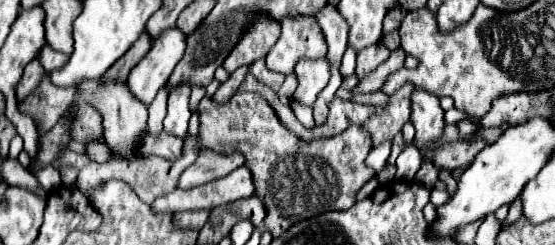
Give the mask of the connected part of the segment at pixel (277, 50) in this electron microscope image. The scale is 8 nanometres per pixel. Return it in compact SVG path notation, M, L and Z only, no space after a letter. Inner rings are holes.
M281 17L281 37L265 57L267 67L277 73L293 73L293 65L301 57L321 57L327 43L321 27L313 17Z

